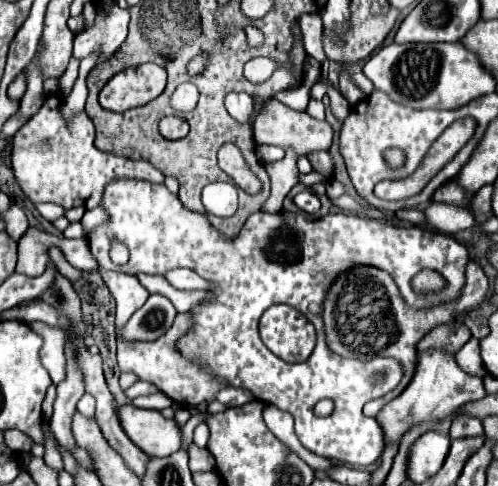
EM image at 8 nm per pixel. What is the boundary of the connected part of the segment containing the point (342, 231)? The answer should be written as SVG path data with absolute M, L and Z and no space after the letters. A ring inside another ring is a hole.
M115 180L115 182L111 182L109 188L105 188L105 196L103 196L101 206L109 212L109 224L97 228L89 236L91 256L97 260L97 264L101 268L117 270L117 272L125 272L125 274L139 274L139 272L165 274L173 268L191 268L201 278L215 282L215 290L213 290L215 300L211 304L201 304L201 306L193 308L195 326L191 328L191 332L185 338L179 340L177 348L181 354L185 354L191 362L205 364L217 376L225 378L231 386L251 390L257 400L263 400L267 404L273 404L273 406L289 412L295 418L297 438L307 450L311 450L319 456L325 456L329 460L337 460L337 464L347 464L347 466L369 466L381 458L383 448L385 448L385 438L383 438L381 426L377 424L375 418L363 416L361 408L365 402L391 392L403 378L403 366L395 358L389 358L389 356L387 358L375 356L371 362L367 362L367 360L343 358L343 356L331 352L325 344L323 318L321 318L325 294L327 294L329 286L335 282L335 278L339 276L339 272L347 272L349 268L357 268L357 266L375 266L379 270L385 270L395 280L407 306L411 306L415 310L453 302L459 298L459 294L465 286L465 266L469 262L467 250L457 240L453 240L447 234L421 226L400 228L385 221L357 215L327 214L319 220L305 222L305 218L301 214L283 214L283 212L277 212L277 214L255 212L247 218L243 230L235 238L225 238L217 228L211 226L211 222L207 220L207 214L187 212L187 208L183 208L181 200L177 196L173 196L163 184L149 184L149 182L141 182L141 180ZM289 220L295 220L295 226L289 226ZM111 236L119 238L129 248L131 258L125 266L115 266L107 254ZM425 268L441 272L443 278L447 280L447 288L439 294L433 294L431 298L421 298L411 288L411 278ZM371 374L385 374L383 384L373 386L369 380ZM321 398L331 398L335 402L335 410L327 418L317 418L313 414L313 406Z

